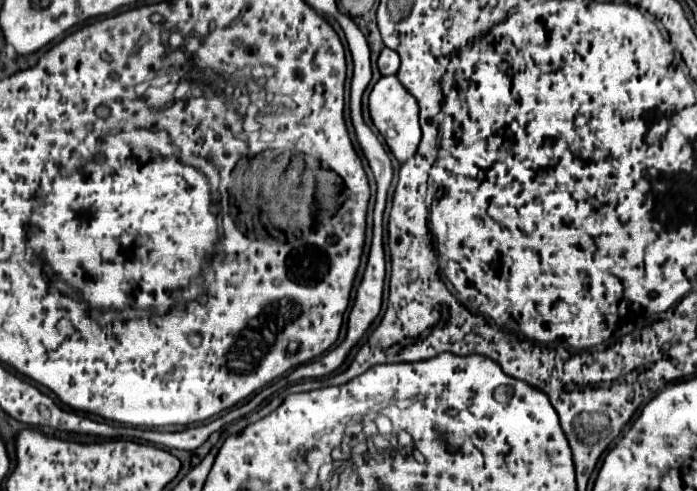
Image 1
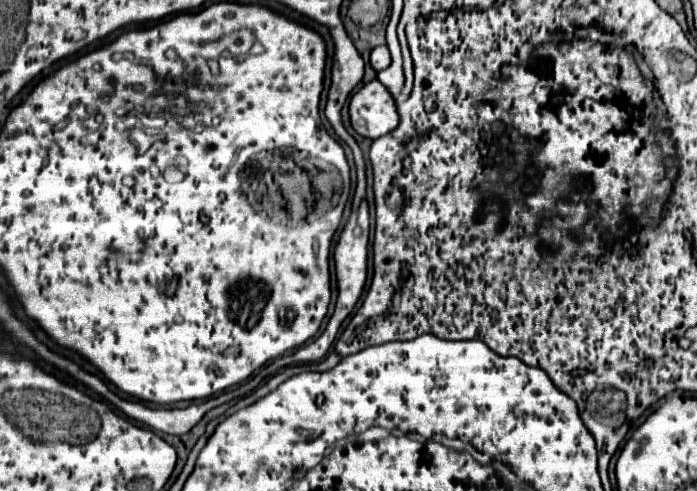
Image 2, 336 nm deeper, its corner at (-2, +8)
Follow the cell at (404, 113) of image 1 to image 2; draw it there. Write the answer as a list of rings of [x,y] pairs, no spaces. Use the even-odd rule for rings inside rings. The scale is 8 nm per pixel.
[[[378,81],[362,85],[350,99],[350,119],[356,133],[378,139],[394,131],[400,123],[400,115],[390,91]]]

